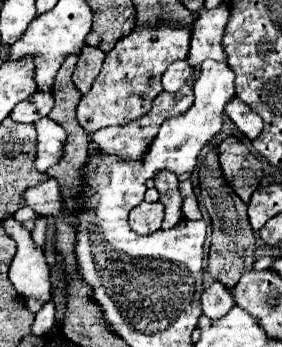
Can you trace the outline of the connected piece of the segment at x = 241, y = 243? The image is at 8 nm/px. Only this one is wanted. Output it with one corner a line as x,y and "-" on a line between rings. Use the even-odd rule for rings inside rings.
210,148
208,154
202,158
202,164
198,168
200,176
200,196
204,198
206,212
212,220
212,246
210,246
210,258
208,258
208,272
226,284
228,288
234,288
242,272
250,270
254,266
254,248
256,248
256,236
248,222
246,204
234,194
234,190
226,184
224,174
220,170
218,162
218,150

